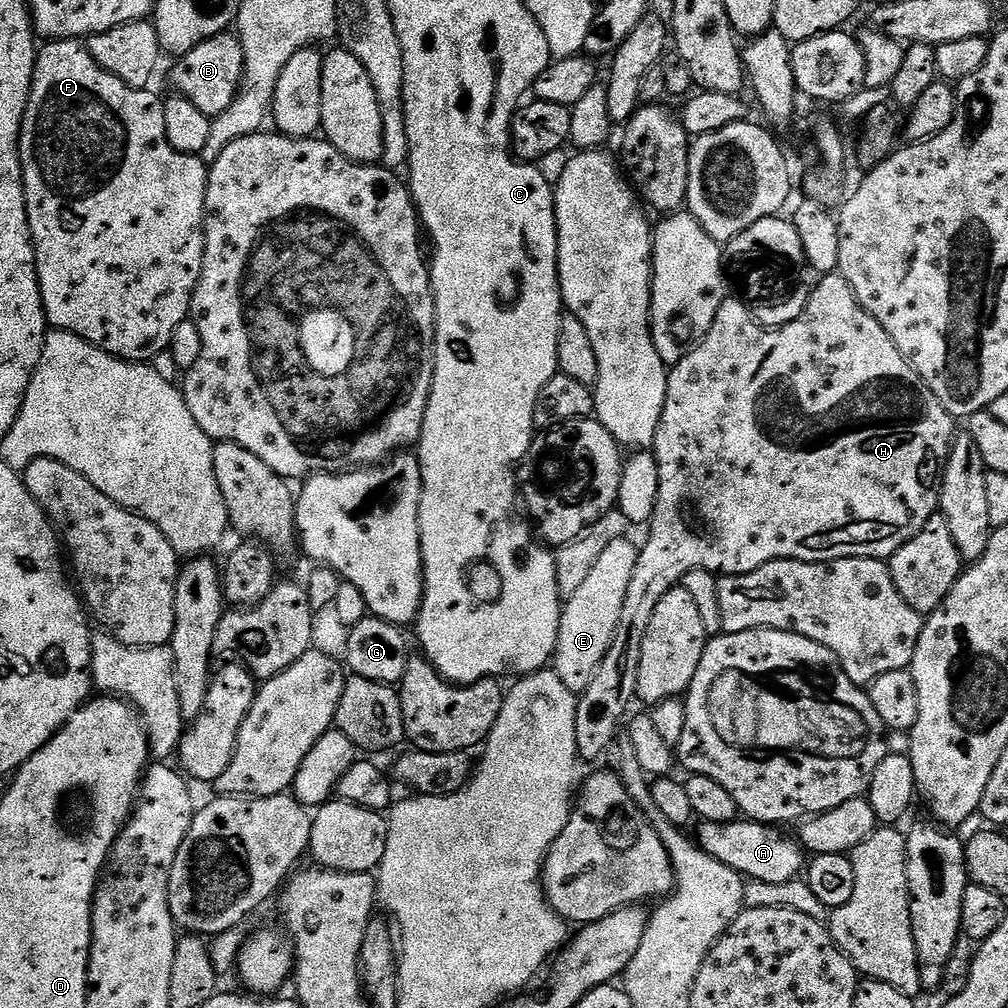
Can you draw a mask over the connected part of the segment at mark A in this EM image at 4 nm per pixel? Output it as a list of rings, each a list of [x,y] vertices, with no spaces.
[[[747,818],[730,822],[703,822],[699,827],[694,836],[700,849],[748,880],[781,884],[797,879],[805,871],[806,853],[803,847],[793,837],[792,841],[790,837],[783,836],[779,827],[758,824]]]

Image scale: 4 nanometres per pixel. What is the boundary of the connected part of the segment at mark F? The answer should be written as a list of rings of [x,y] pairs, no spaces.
[[[53,40],[45,43],[36,54],[32,93],[20,127],[20,165],[24,179],[26,214],[30,222],[32,245],[36,251],[36,273],[49,325],[57,332],[74,334],[120,360],[152,362],[156,356],[169,351],[174,330],[178,330],[178,326],[189,319],[192,295],[202,274],[204,203],[209,165],[200,156],[175,152],[170,146],[166,138],[164,100],[156,97],[152,90],[131,88],[122,82],[122,78],[100,68],[80,40]]]

